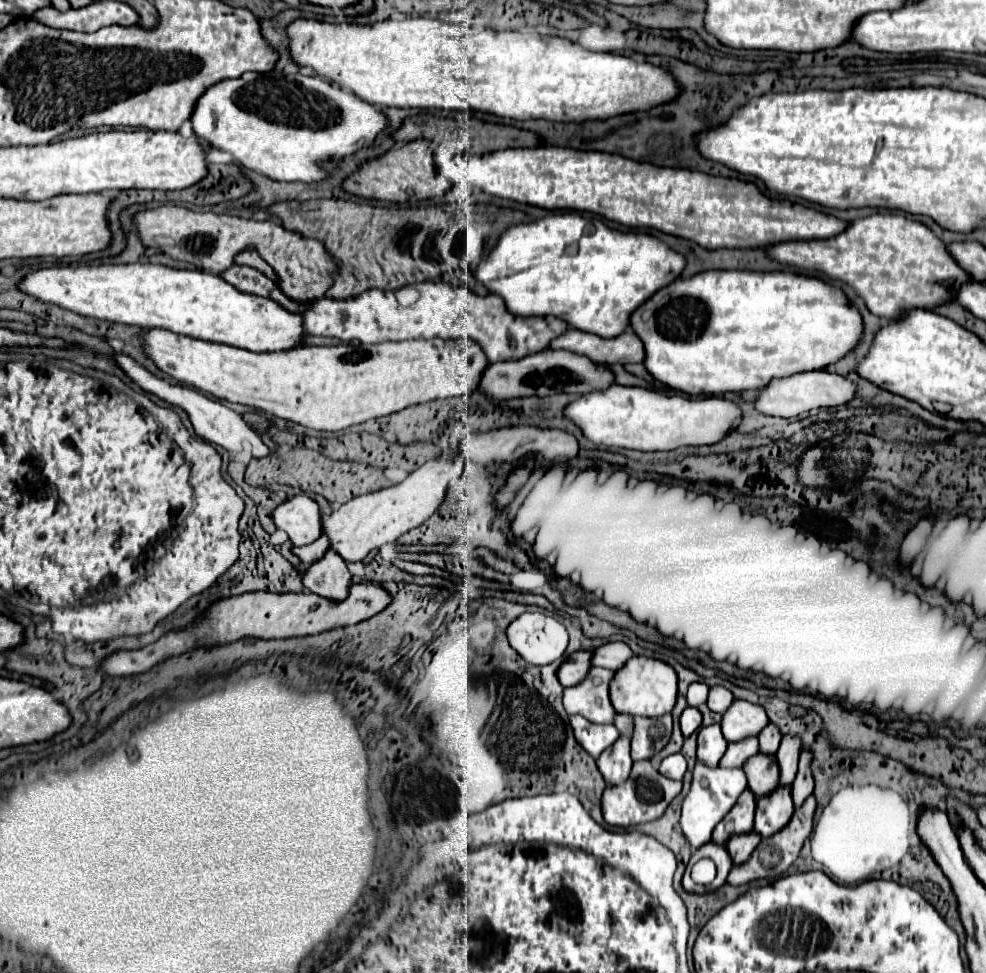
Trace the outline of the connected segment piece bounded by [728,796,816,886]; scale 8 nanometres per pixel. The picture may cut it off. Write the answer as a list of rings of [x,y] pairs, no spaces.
[[[810,796],[792,816],[792,820],[786,824],[786,828],[782,828],[778,834],[770,836],[770,838],[762,838],[762,842],[758,844],[758,848],[752,852],[750,860],[742,866],[734,866],[728,874],[728,882],[730,886],[742,886],[742,884],[748,884],[756,878],[776,878],[780,874],[784,874],[792,862],[800,856],[800,850],[802,850],[802,844],[804,840],[812,834],[812,822],[814,822],[814,812],[816,812],[816,800],[814,796]]]

